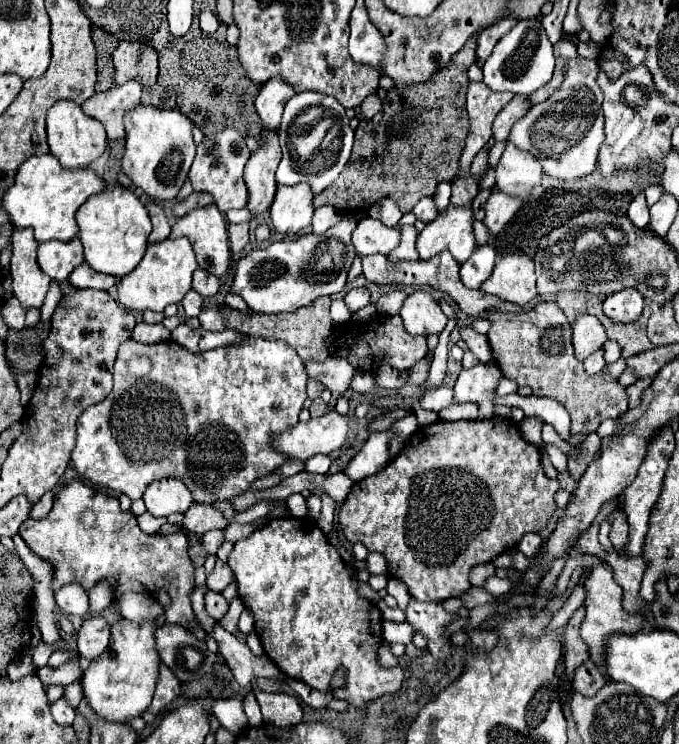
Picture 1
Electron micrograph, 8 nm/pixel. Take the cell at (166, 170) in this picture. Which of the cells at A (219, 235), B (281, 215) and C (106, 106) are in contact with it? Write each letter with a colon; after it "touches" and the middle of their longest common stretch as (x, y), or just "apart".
A: apart
B: apart
C: touches (123, 120)

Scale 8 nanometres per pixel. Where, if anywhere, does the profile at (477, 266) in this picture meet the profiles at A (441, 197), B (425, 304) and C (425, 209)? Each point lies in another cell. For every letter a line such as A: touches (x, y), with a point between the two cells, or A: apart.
A: apart
B: apart
C: apart

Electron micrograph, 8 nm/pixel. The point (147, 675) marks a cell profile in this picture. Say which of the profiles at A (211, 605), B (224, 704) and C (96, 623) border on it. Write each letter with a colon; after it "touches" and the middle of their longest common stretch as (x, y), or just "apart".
A: apart
B: apart
C: touches (106, 646)

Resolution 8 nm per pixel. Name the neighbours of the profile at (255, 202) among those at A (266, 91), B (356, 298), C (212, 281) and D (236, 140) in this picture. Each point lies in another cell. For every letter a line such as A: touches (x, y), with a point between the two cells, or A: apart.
A: touches (271, 132)
B: apart
C: apart
D: touches (245, 181)

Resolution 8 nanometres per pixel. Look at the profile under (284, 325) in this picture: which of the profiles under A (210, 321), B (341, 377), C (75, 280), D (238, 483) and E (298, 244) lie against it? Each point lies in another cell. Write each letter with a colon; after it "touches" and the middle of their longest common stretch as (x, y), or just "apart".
A: touches (224, 316)
B: touches (334, 356)
C: apart
D: touches (278, 339)
E: touches (290, 311)

